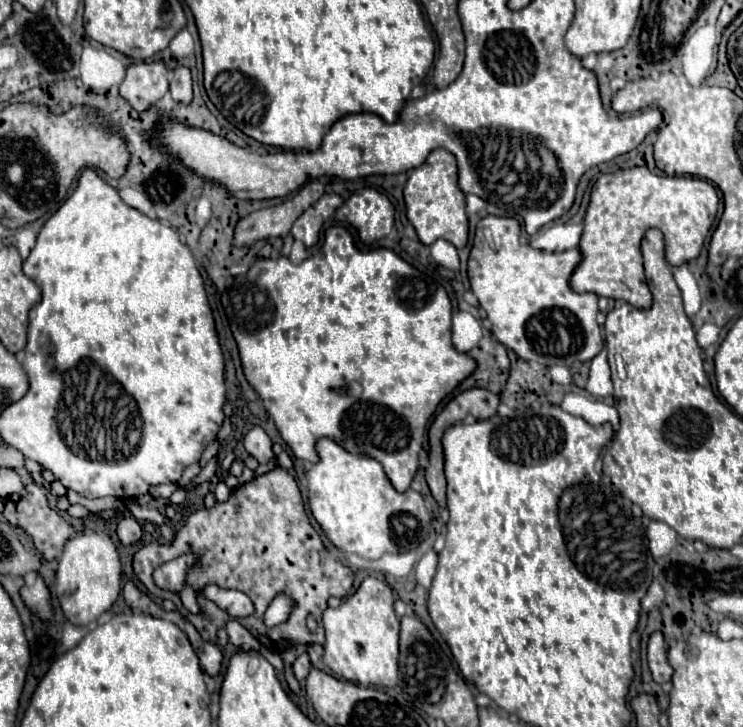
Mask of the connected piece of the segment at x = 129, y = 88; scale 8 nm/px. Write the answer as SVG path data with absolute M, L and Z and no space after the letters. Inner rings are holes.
M162 61L132 63L120 85L120 95L132 103L136 111L154 105L168 91L168 69Z

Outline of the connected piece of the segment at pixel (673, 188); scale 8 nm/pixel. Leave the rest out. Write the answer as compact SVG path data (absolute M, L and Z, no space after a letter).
M632 167L620 169L616 173L604 173L596 179L590 191L590 203L584 215L584 233L580 239L580 253L582 261L576 265L574 273L570 275L570 287L576 293L596 293L600 297L622 299L632 307L648 309L652 305L652 297L644 279L642 267L642 253L640 253L640 239L646 229L658 227L666 239L665 257L670 265L684 265L686 261L700 255L704 239L716 219L718 211L718 195L710 181L698 177L668 177L656 175L648 171L648 167Z

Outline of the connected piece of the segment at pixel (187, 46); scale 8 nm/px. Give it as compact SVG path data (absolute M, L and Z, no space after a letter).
M182 29L182 31L170 41L168 49L170 49L176 57L186 57L186 55L190 55L190 53L194 51L194 41L192 41L190 33L188 33L186 29Z

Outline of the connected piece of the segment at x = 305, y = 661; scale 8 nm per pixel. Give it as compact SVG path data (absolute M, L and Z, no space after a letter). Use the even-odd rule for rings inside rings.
M302 653L302 655L292 663L292 671L294 671L294 675L296 675L298 681L302 681L302 679L308 675L310 667L312 667L312 665L310 665L310 659L308 659L306 653Z

